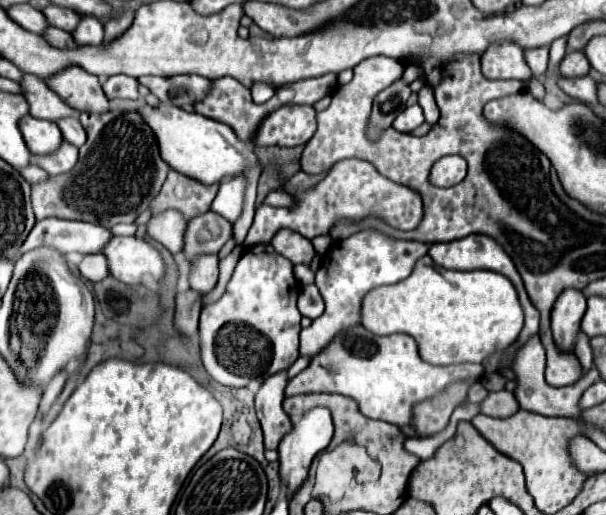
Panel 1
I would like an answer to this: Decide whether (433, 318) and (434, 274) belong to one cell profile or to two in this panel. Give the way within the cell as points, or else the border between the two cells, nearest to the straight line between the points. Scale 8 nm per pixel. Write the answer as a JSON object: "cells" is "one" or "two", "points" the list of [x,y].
{"cells":"one","points":[[429,314]]}

